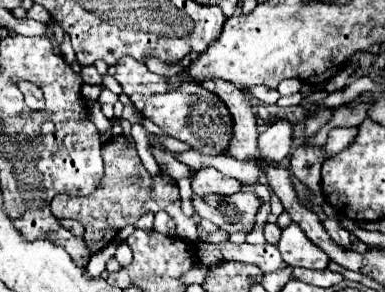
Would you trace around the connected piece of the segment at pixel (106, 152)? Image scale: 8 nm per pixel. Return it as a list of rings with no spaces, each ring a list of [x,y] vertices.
[[[115,137],[101,149],[103,161],[105,161],[105,175],[97,187],[87,197],[71,197],[71,195],[59,195],[51,201],[51,211],[57,219],[77,219],[85,227],[85,239],[91,253],[101,251],[107,247],[113,237],[127,225],[133,225],[141,215],[145,213],[157,213],[165,211],[169,213],[177,223],[177,235],[187,241],[197,241],[195,235],[195,219],[187,219],[181,211],[181,197],[177,183],[167,181],[163,175],[151,177],[147,169],[143,167],[135,143],[131,137]]]

